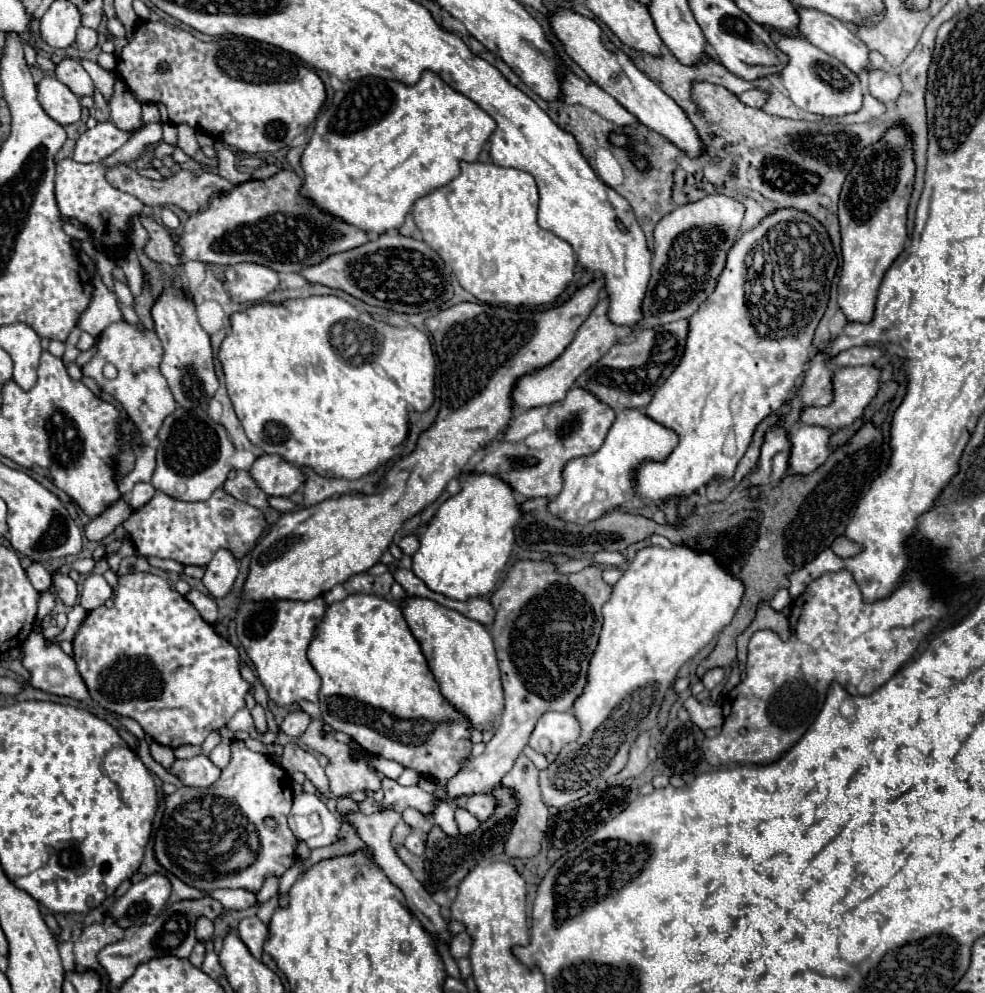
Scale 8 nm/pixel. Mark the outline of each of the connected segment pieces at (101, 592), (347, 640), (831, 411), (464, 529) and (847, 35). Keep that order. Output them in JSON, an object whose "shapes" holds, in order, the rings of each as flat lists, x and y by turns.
{"shapes":[[[89,574,89,578,83,584,79,602,85,610,93,610,95,606,103,606,111,596,113,596,113,590,107,584,107,580,99,574]],[[351,594,341,602,333,602,327,606,325,618,309,644,307,658,321,678,319,706,323,720,333,730,349,734,369,754,395,760,403,768,433,778,439,784,439,790,443,790,461,770,461,764,469,760,473,746,471,722,443,698,423,650,411,634,399,606,375,594]],[[853,366,853,368,837,368,835,370,835,378,833,378,833,386,835,386,835,396,831,406,825,408,805,408,801,412,801,422,805,424,819,424,819,426,827,426,829,430,837,432,843,426,853,424,857,418,863,416,867,404,875,398,875,394,879,392,879,378,881,378,881,368,875,366]],[[467,472,459,476,459,486,461,490,439,506,425,534,421,536,421,546,413,556,413,572,431,590,441,592,455,600,467,600,475,596,485,596,495,588,499,574,503,572,511,556,515,542,515,526,523,520,523,512,521,512,521,502,515,496,511,484,499,476,487,472]],[[797,6,795,10,799,16,797,30,801,36,805,36,811,44,821,48,823,52,841,60,855,74,867,68,869,50,847,24,813,8]]]}

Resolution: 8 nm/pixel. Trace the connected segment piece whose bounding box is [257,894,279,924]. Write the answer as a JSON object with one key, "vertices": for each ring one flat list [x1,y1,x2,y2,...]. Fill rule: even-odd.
{"vertices":[[275,894,271,900,267,900,267,902,263,902,261,906,259,906,259,910,257,910,257,916,265,922,265,924,269,924,269,920,271,920,271,914,273,914,273,910,279,906,279,894]]}

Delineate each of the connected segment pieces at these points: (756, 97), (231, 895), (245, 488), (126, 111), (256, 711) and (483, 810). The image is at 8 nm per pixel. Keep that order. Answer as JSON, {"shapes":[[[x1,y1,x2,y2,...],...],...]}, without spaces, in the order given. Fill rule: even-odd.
{"shapes":[[[753,88,753,90,747,90,743,94,739,94,739,100,745,102,747,106,755,106,755,108,763,108,769,100,769,94,765,90,759,90,759,88]],[[243,888,215,890,215,892,211,892,211,896,215,900,219,900,227,910,243,910,243,908,249,908,249,906,253,906,257,902,255,894,249,892,249,890,243,890]],[[237,470,237,476,233,480,227,480,223,486,233,498,247,502,259,510,269,508,267,504,267,494,257,486,257,482,251,478,247,470]],[[115,72,113,76,115,84,113,84,113,94,109,98,111,122,121,130,141,128,141,104,135,100,135,96,127,90,127,86,121,82,121,78]],[[255,704,255,708,251,710,251,716,255,720,255,728,259,734,265,734,267,730,267,724,265,724,265,710,261,708,261,704]],[[481,792,481,794,471,794,463,798,461,804,467,812,471,812,479,822,485,822,493,816,497,808,497,798,491,792]]]}

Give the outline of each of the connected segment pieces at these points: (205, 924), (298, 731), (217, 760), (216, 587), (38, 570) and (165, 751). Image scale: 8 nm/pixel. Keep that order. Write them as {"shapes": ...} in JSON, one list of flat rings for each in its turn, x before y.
{"shapes":[[[207,918,199,920,199,922,197,922,197,940,205,942,205,940,209,940,211,936,213,936,213,922,207,920]],[[303,710,289,712,281,724,281,730,291,738,299,738,307,730,309,722,311,722,311,716,307,712,303,712]],[[219,744,219,746,215,746,213,748,213,752,209,754,209,758,211,758,211,762,215,764,215,766,219,766,219,768,225,768,227,764,229,764,229,758,231,758,231,752,229,752,229,744]],[[219,550,219,552,215,552,213,560,207,564,201,582,211,592,213,598,225,598,233,588,233,582,237,578,237,568,239,568,239,564,231,556,231,552]],[[33,562,27,568,27,576,37,592,45,592,51,586,51,574,47,572,47,568,41,562]],[[151,742,151,756,165,768,171,768,171,764,175,762,173,750,167,748,167,746,159,746,157,742]]]}

